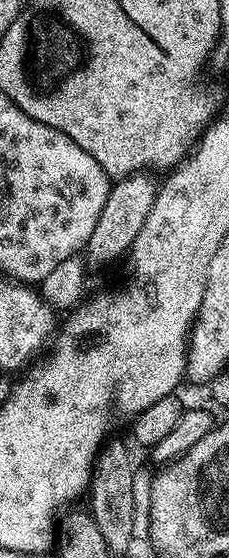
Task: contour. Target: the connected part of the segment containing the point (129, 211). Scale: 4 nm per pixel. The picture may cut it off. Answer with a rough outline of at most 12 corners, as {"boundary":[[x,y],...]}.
{"boundary":[[138,171],[111,185],[84,251],[102,266],[129,251],[158,195]]}

